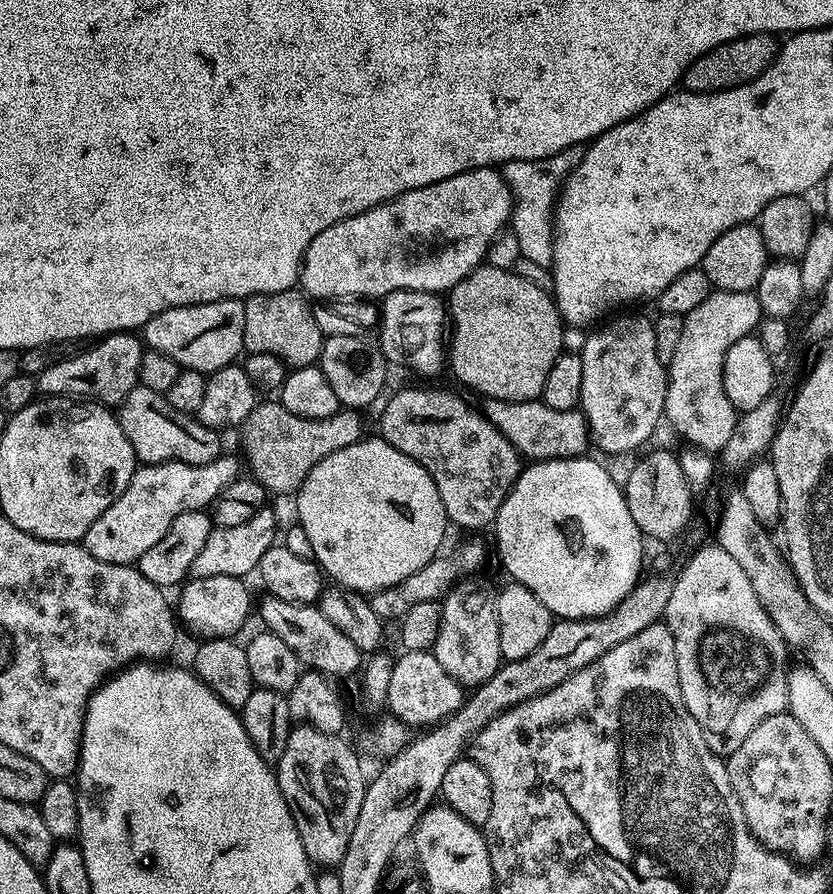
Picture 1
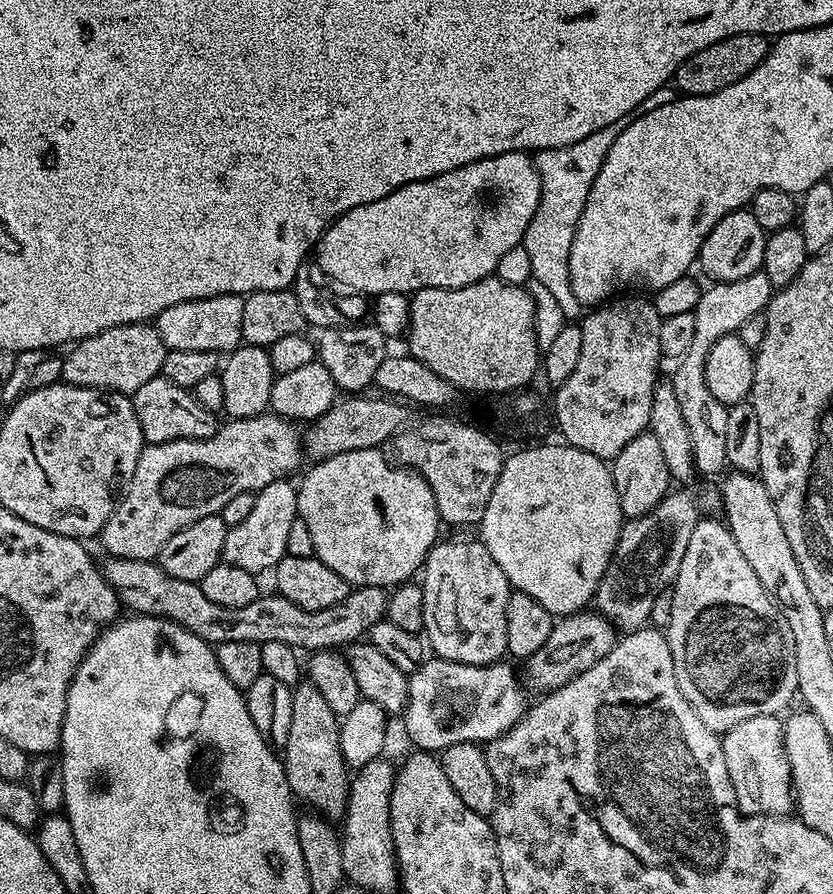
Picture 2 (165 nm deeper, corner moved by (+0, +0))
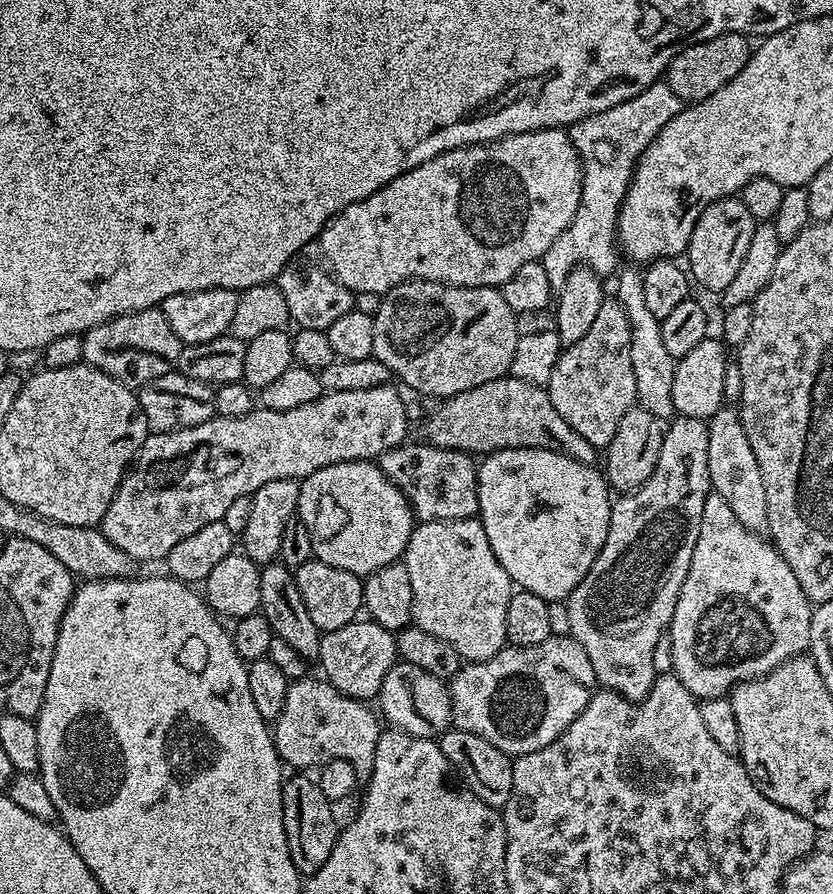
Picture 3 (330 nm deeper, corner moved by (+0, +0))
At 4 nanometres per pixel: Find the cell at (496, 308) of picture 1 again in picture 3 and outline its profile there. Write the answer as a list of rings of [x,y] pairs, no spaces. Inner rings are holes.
[[[407,280],[391,288],[389,292],[383,293],[378,314],[372,317],[374,322],[374,350],[372,356],[384,363],[396,380],[398,378],[406,387],[413,388],[410,389],[413,393],[424,398],[430,398],[430,396],[447,398],[458,394],[462,390],[482,386],[482,382],[494,382],[494,378],[502,378],[511,373],[514,350],[518,350],[518,342],[522,335],[521,329],[516,329],[516,320],[518,320],[517,313],[512,312],[510,306],[506,306],[506,298],[502,298],[499,288],[459,288],[453,284],[439,284],[433,280]]]

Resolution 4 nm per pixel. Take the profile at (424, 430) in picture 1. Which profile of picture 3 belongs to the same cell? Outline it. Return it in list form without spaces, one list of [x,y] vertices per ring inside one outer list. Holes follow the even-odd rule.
[[[405,442],[383,452],[378,463],[382,474],[386,474],[386,478],[390,478],[390,482],[402,490],[417,521],[471,520],[480,511],[476,473],[478,464],[469,453],[439,448],[427,442]]]

